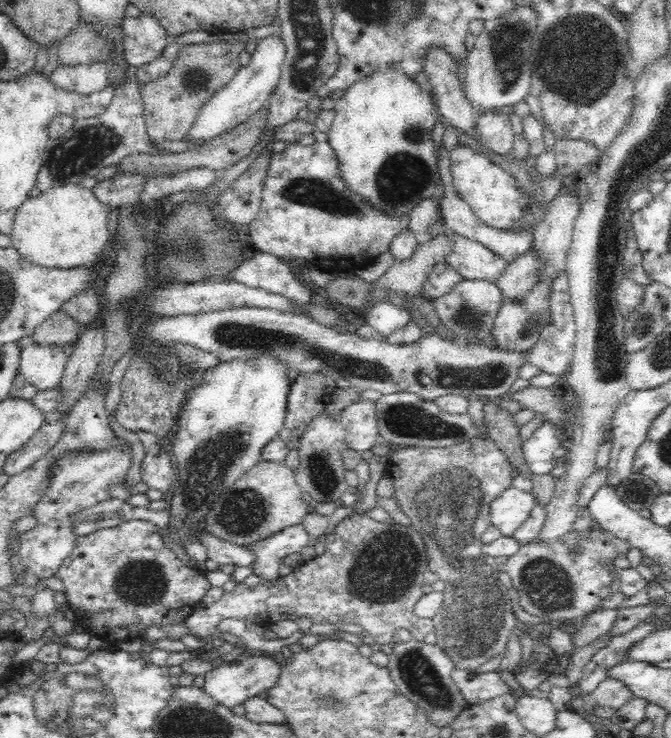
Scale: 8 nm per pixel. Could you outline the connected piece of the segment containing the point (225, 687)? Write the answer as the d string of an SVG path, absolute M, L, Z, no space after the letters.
M249 653L230 664L210 669L205 674L203 689L216 703L230 709L242 704L250 696L256 696L262 690L272 688L272 684L278 680L278 672L279 658L268 654Z

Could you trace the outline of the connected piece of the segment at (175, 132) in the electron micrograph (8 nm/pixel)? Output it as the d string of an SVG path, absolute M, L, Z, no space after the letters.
M224 42L182 45L176 60L172 62L172 68L166 74L162 74L155 81L140 84L139 89L145 102L147 133L154 143L162 144L164 141L185 140L195 123L198 111L216 94L217 90L224 88L238 72L241 67L238 58L243 50L245 50L245 44Z

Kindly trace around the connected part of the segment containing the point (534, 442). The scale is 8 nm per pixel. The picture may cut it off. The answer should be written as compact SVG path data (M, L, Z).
M544 420L542 424L535 429L532 436L523 444L523 453L526 462L534 474L548 474L555 466L557 466L557 456L563 451L562 440L559 438L560 434L561 432L558 428Z

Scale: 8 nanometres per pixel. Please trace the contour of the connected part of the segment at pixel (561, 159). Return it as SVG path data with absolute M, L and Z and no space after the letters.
M557 139L554 150L555 174L563 181L575 177L582 166L595 165L599 152L594 144L584 140Z

